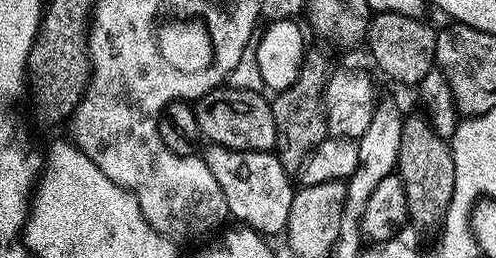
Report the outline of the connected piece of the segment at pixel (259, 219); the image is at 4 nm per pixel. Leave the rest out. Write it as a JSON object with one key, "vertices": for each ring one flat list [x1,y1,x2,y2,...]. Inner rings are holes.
{"vertices":[[210,144,204,152,208,170,212,170,212,178,220,182,220,190,224,190,224,202,228,202,230,216,239,225,261,232,267,238,281,237,286,231,288,210,292,210,292,198,295,185,290,185,291,173,278,160,273,151,241,152,235,148,225,148,219,144]]}

